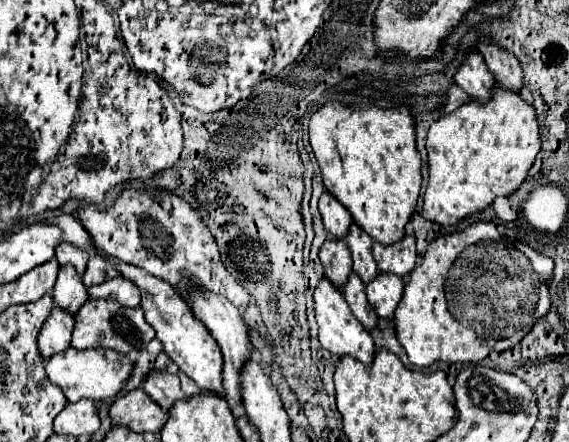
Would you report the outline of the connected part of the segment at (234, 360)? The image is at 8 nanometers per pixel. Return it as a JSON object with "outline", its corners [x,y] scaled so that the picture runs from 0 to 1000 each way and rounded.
{"outline":[[[343,647],[336,656],[322,656],[318,670],[325,679],[336,679],[343,715],[367,742],[367,751],[374,756],[374,765],[381,769],[381,778],[385,778],[385,787],[392,796],[392,814],[395,814],[395,824],[392,824],[392,878],[395,878],[395,900],[399,900],[402,919],[409,928],[427,919],[424,914],[424,833],[427,833],[431,814],[438,814],[438,805],[445,801],[434,729],[420,710],[420,701],[409,688],[402,688],[399,674],[381,670],[374,661],[364,661],[364,656],[350,652],[350,647]]]}

